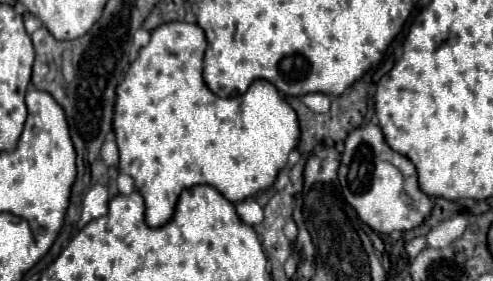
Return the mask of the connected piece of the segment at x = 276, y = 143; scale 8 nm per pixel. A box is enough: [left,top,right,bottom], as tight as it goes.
[113,23,301,227]

